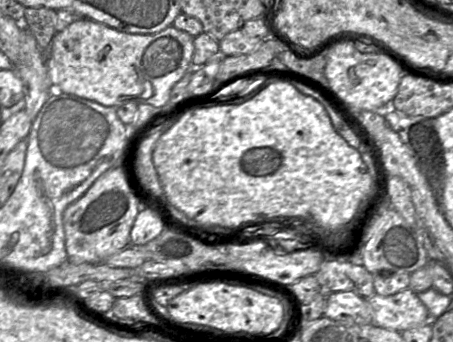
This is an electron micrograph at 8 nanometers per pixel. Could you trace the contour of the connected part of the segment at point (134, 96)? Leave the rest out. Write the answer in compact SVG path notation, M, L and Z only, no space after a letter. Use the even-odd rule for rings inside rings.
M80 19L71 23L62 31L57 32L52 38L50 47L47 50L47 68L49 78L52 87L55 90L62 91L67 94L74 94L81 98L97 102L103 106L117 108L124 103L134 102L137 104L150 104L156 108L163 107L169 101L172 87L184 76L187 71L193 69L191 64L194 52L193 40L193 36L173 27L172 25L155 34L129 34L90 19Z

